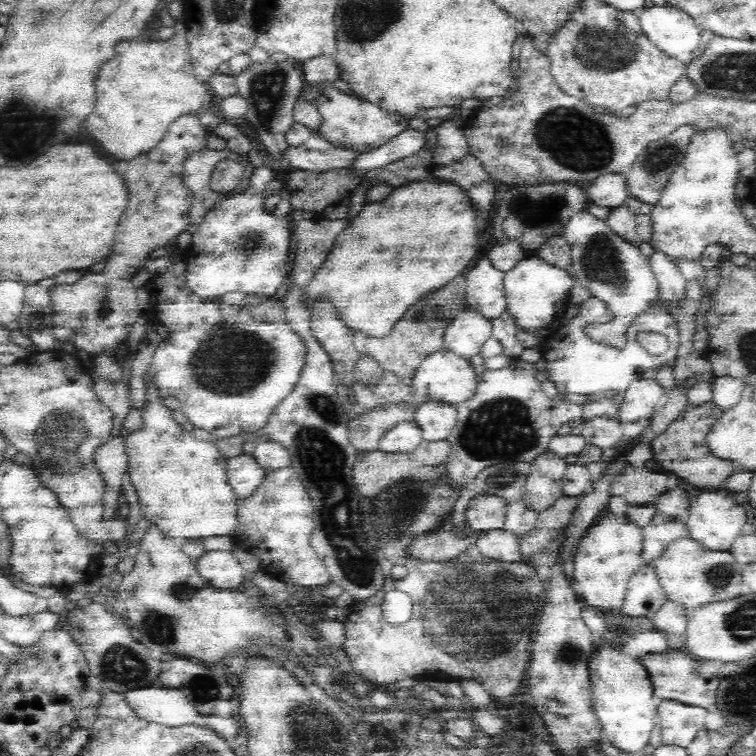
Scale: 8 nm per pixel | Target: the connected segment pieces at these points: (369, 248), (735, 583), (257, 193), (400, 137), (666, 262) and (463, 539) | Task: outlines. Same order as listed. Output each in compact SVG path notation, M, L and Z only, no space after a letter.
M440 178L414 181L394 189L391 194L382 202L376 201L376 204L362 208L358 218L344 227L336 237L328 260L306 287L310 304L313 304L314 298L326 295L334 303L346 326L377 338L387 336L405 318L410 306L462 275L480 258L480 254L485 254L482 250L480 232L483 230L480 230L478 207L468 190L458 182Z
M687 536L671 542L652 565L667 601L679 604L685 611L732 600L748 592L742 586L740 566L734 562L731 552L706 550Z
M268 167L255 168L248 190L228 197L217 205L199 225L198 232L192 236L188 252L183 254L188 261L185 281L186 286L200 300L202 296L206 300L219 300L226 292L242 292L242 294L258 294L258 296L274 298L280 286L284 284L290 230L285 218L276 218L273 213L264 208L262 192L270 178L271 170Z
M408 127L400 134L393 136L384 146L376 147L364 154L351 168L356 167L358 173L378 168L389 162L420 152L427 143L424 131L420 132L420 130Z
M654 252L649 257L649 263L656 279L657 305L662 312L675 318L686 298L685 278L670 257L662 252Z
M462 530L462 532L430 533L412 542L410 550L421 559L449 559L462 554L468 547L475 545L478 538L488 531Z

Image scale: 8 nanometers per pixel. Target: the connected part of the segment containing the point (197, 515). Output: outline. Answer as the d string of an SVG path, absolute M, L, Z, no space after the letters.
M152 387L146 396L142 430L125 432L128 478L138 495L141 511L151 524L170 537L188 540L229 535L237 523L237 500L226 482L226 459L210 440L196 439L190 428L178 424Z

